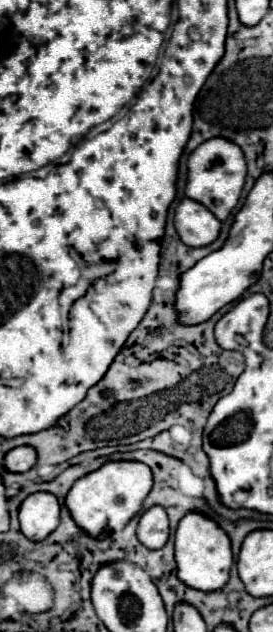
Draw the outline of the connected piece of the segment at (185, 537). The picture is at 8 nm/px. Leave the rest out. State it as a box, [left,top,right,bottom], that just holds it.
[175,510,233,592]

